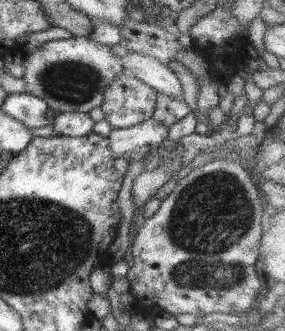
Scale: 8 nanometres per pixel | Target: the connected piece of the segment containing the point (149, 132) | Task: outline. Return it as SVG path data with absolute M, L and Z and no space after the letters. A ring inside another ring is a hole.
M153 118L129 128L111 129L108 149L113 158L124 158L127 164L137 163L148 152L157 151L166 139L167 129Z

